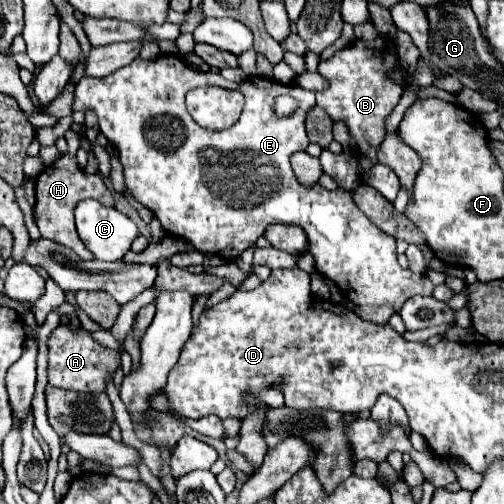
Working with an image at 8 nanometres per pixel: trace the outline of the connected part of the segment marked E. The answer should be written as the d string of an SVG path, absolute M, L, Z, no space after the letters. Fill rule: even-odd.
M166 54L154 60L144 60L138 56L132 64L104 78L82 76L82 80L74 88L72 102L72 110L94 110L98 114L100 132L120 150L126 188L134 194L134 198L154 212L164 232L188 240L198 252L236 260L242 250L256 244L256 240L266 232L268 224L274 224L276 218L282 224L298 224L304 228L310 242L308 252L316 260L316 270L336 282L342 294L346 294L348 300L352 300L356 306L392 304L396 310L400 310L400 306L410 296L430 296L434 284L428 280L426 274L412 274L410 270L400 268L396 258L396 244L386 244L386 234L378 226L374 226L374 222L370 222L362 210L356 208L352 192L346 192L342 188L330 192L320 184L302 186L296 180L290 168L290 154L296 150L304 150L310 144L304 130L304 120L312 106L312 90L304 90L300 86L284 86L276 80L260 76L250 76L244 82L228 82L220 76L220 72L200 72L186 66L180 56ZM206 84L234 88L246 96L244 112L230 130L204 130L194 124L192 116L188 116L184 104L186 92ZM280 94L288 94L298 100L298 108L294 110L294 114L284 118L276 114L274 98Z

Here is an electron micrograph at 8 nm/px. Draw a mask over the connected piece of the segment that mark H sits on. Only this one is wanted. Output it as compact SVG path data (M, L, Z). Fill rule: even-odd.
M70 130L64 138L68 142L68 154L60 156L54 164L46 166L42 170L42 174L38 176L38 182L36 182L36 218L38 218L38 228L40 228L42 238L48 238L52 242L58 242L62 246L72 248L82 260L92 260L94 258L92 252L78 238L78 232L76 232L76 226L74 226L74 208L76 208L76 204L80 200L86 200L86 198L100 200L102 204L114 204L114 198L112 198L112 192L106 188L102 178L88 178L78 168L78 164L74 160L74 154L80 148L80 136Z

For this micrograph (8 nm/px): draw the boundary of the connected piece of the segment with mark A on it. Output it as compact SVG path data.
M70 324L58 326L48 336L48 382L58 388L76 390L76 392L106 392L106 382L116 374L120 366L120 354L96 342L92 332L84 328L70 328Z

